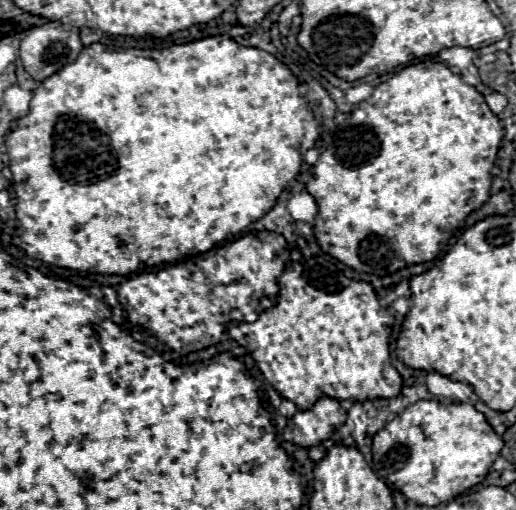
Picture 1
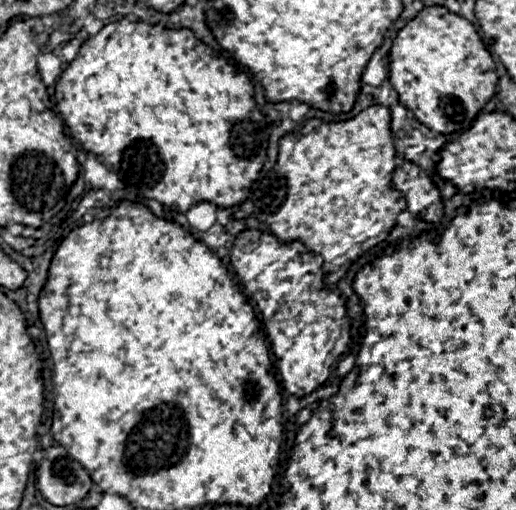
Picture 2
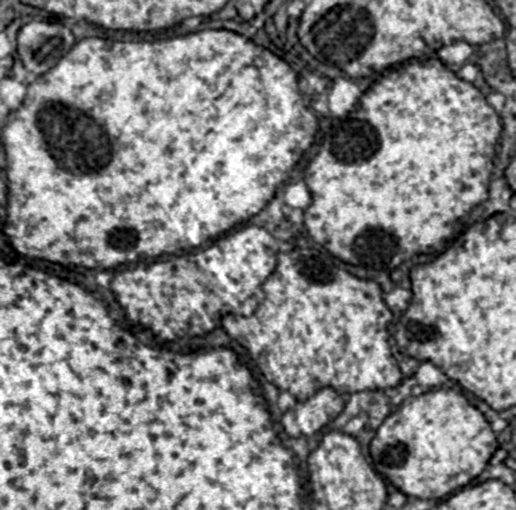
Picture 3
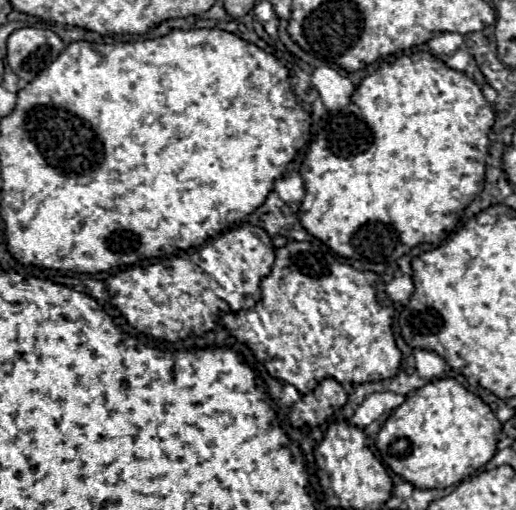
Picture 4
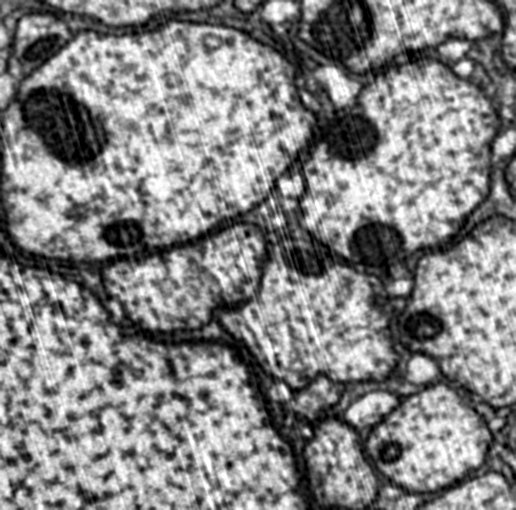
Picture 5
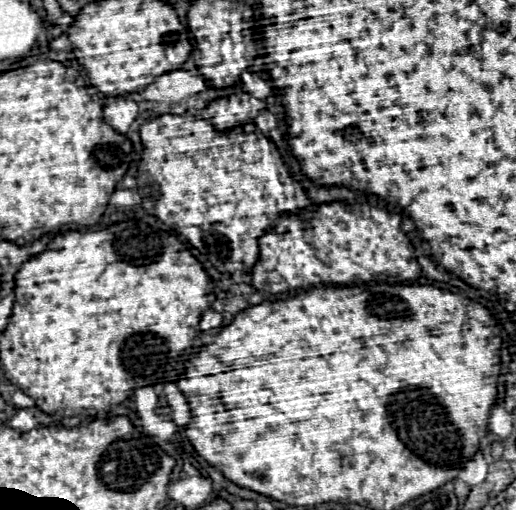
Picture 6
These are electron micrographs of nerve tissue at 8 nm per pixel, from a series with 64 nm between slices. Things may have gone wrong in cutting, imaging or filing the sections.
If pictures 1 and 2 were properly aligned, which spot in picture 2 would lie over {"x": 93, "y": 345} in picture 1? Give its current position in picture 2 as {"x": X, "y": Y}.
{"x": 356, "y": 415}

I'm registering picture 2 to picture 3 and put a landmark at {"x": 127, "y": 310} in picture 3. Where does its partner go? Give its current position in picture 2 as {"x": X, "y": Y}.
{"x": 319, "y": 383}

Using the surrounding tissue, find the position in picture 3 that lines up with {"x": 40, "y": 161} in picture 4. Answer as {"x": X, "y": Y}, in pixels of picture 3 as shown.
{"x": 44, "y": 152}

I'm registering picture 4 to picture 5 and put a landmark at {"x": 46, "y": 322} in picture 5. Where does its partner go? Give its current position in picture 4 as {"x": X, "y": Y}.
{"x": 49, "y": 331}

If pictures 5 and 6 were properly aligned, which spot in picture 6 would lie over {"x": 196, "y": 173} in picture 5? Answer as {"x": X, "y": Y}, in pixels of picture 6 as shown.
{"x": 303, "y": 348}

